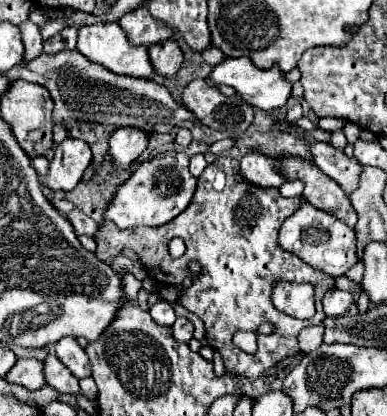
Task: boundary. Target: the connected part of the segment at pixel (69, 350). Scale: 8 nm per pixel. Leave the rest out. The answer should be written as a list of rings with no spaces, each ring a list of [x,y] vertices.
[[[72,336],[62,338],[60,342],[56,342],[54,346],[58,360],[76,376],[76,378],[88,378],[92,374],[90,368],[90,360],[84,354],[84,348],[78,346],[78,342]]]

